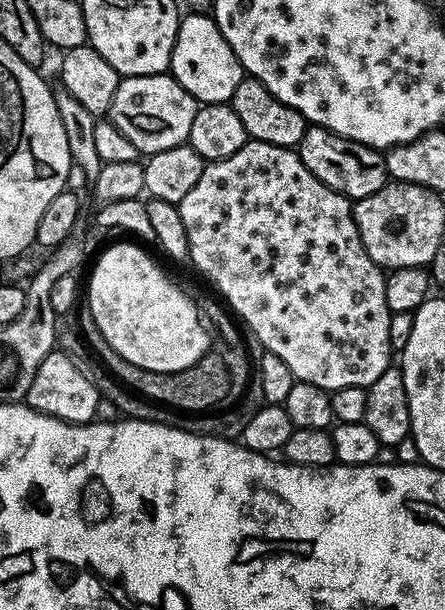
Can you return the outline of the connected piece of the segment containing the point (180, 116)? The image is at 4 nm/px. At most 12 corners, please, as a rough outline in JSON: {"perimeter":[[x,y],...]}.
{"perimeter":[[167,72],[124,76],[109,119],[140,154],[188,143],[199,101]]}

